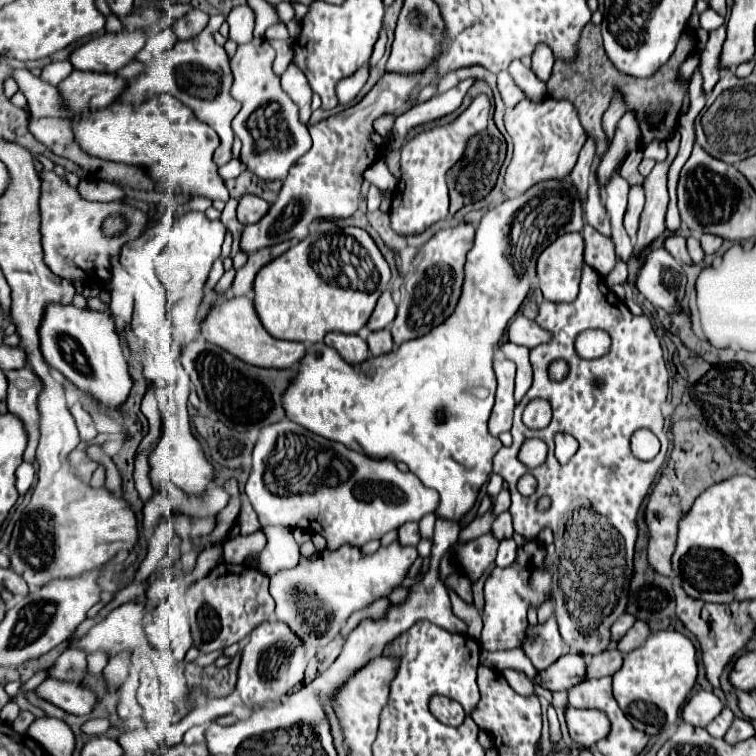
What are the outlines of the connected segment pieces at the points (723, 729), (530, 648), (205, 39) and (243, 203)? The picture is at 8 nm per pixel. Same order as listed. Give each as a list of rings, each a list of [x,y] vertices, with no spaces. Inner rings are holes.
[[[723,707],[723,711],[705,729],[709,729],[709,735],[713,735],[713,737],[723,737],[727,733],[729,725],[733,723],[733,719],[735,717],[733,717],[731,709],[729,707]]]
[[[551,615],[545,623],[529,625],[521,641],[521,649],[535,669],[547,669],[553,661],[557,661],[557,657],[563,655],[563,647],[555,615]]]
[[[213,15],[203,33],[199,33],[197,37],[193,37],[189,41],[177,41],[177,45],[171,51],[167,51],[161,59],[157,59],[157,63],[145,65],[143,73],[135,81],[131,81],[127,85],[127,91],[119,97],[121,101],[141,103],[153,95],[169,91],[173,97],[183,101],[195,113],[195,117],[199,121],[207,123],[209,127],[213,127],[217,131],[221,145],[217,147],[215,163],[219,167],[225,165],[227,161],[231,161],[231,145],[235,139],[235,133],[231,129],[231,121],[241,109],[241,103],[235,101],[229,93],[231,85],[233,85],[229,55],[227,55],[225,47],[217,45],[213,39],[213,31],[217,31],[221,27],[221,23],[223,23],[223,17]]]
[[[243,195],[237,205],[237,219],[243,225],[255,223],[269,211],[269,203],[257,195]]]

